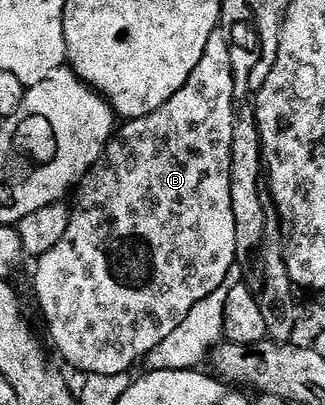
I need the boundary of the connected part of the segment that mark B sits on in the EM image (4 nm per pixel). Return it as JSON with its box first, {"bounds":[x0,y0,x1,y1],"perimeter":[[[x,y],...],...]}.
{"bounds":[34,28,236,376],"perimeter":[[[219,28],[208,36],[208,44],[204,48],[204,56],[200,56],[200,64],[192,68],[192,76],[156,112],[152,112],[143,118],[129,119],[125,124],[117,127],[116,133],[106,145],[106,150],[100,156],[100,160],[82,179],[77,187],[78,210],[71,213],[68,232],[64,232],[64,237],[60,239],[60,244],[52,248],[43,258],[37,259],[34,270],[34,294],[38,297],[38,306],[42,309],[42,314],[46,317],[46,326],[50,329],[50,338],[54,341],[56,349],[62,353],[62,358],[70,366],[75,366],[78,370],[83,370],[83,375],[99,373],[102,376],[113,376],[117,373],[133,371],[133,366],[138,361],[145,359],[156,348],[156,344],[180,324],[196,308],[200,300],[212,296],[216,288],[226,286],[226,277],[230,274],[230,269],[235,269],[236,254],[236,227],[235,217],[232,214],[232,195],[229,191],[230,161],[232,160],[232,128],[234,118],[233,108],[233,84],[232,76],[232,56],[228,53],[228,40],[224,32]]]}

